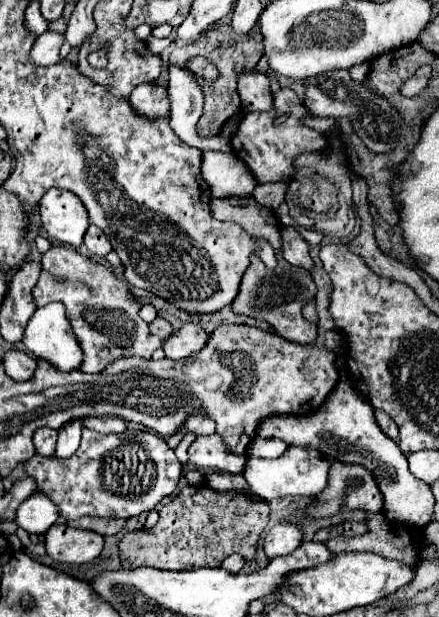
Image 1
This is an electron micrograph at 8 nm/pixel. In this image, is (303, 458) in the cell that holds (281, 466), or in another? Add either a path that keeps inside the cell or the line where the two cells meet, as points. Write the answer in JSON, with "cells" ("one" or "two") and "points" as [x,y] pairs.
{"cells":"one","points":[[293,461]]}

